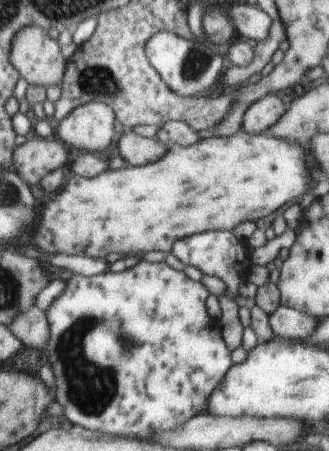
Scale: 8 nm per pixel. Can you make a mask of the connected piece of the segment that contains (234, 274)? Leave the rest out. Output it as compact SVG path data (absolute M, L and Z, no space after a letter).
M206 231L175 241L170 252L183 265L194 266L205 276L219 277L227 285L225 295L235 300L240 296L239 285L247 280L252 264L245 244L232 231Z

